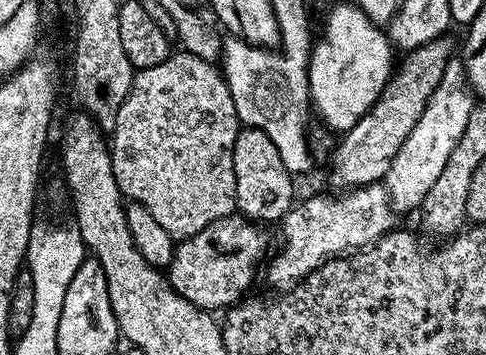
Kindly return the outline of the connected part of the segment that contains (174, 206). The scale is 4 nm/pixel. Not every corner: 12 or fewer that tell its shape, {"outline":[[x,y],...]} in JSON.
{"outline":[[135,70],[114,182],[175,240],[236,211],[221,70]]}

